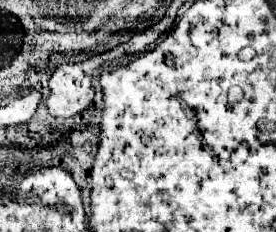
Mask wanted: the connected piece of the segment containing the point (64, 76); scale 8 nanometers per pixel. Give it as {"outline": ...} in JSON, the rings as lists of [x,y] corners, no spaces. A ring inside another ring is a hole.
{"outline":[[[91,57],[83,63],[61,65],[49,79],[51,95],[45,105],[53,117],[73,117],[89,109],[95,97],[91,85],[93,73],[99,69],[99,57]]]}

